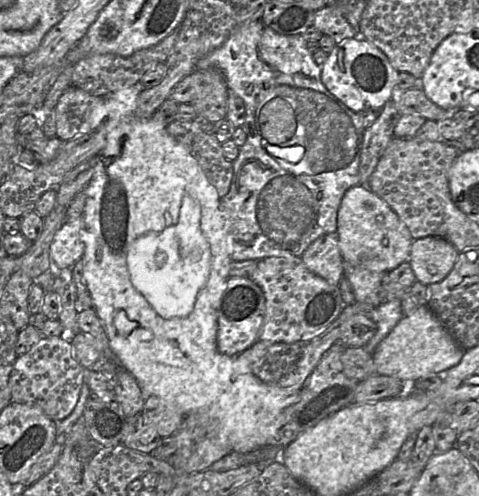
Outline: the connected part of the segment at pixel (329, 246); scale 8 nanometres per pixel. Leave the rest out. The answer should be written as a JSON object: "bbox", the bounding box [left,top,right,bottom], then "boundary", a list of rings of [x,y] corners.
{"bbox":[301,232,344,285],"boundary":[[[337,232],[316,239],[301,256],[307,269],[331,285],[343,278],[344,261],[339,250]]]}

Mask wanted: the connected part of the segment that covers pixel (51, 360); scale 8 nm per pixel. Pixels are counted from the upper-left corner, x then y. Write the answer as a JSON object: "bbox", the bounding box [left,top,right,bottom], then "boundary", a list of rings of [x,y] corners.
{"bbox":[10,336,84,422],"boundary":[[[65,336],[42,337],[27,353],[17,357],[10,376],[11,400],[39,406],[55,422],[74,410],[84,380],[84,367],[73,355],[72,344]]]}

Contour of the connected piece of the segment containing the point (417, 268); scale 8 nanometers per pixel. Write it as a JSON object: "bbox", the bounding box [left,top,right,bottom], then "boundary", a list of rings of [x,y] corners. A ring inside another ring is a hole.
{"bbox":[409,236,459,286],"boundary":[[[427,236],[413,240],[409,263],[416,281],[427,286],[446,278],[453,269],[459,252],[448,241]]]}

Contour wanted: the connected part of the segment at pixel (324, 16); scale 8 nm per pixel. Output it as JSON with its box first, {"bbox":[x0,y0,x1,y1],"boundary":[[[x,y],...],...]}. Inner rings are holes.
{"bbox":[313,6,359,45],"boundary":[[[329,6],[315,11],[313,26],[323,35],[331,37],[336,45],[356,37],[359,32],[351,26],[338,9]]]}

